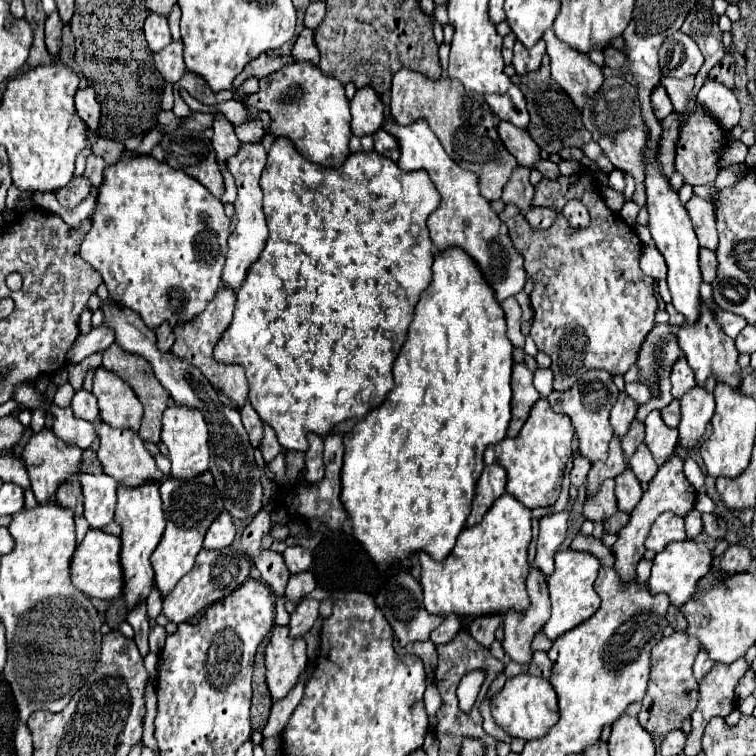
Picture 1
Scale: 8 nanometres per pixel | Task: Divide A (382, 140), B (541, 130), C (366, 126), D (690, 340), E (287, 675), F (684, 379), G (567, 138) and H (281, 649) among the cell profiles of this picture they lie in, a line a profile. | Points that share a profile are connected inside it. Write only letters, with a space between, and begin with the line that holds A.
A
B G
C
D
E H
F

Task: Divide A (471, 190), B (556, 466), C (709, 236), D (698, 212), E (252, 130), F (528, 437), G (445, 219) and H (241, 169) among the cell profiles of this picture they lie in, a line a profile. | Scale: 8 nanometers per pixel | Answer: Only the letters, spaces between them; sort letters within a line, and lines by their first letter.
A G
B F
C D
E
H

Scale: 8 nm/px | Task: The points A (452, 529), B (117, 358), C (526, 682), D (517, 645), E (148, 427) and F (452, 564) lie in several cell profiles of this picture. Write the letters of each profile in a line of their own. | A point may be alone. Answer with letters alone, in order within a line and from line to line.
A
B E
C
D
F

